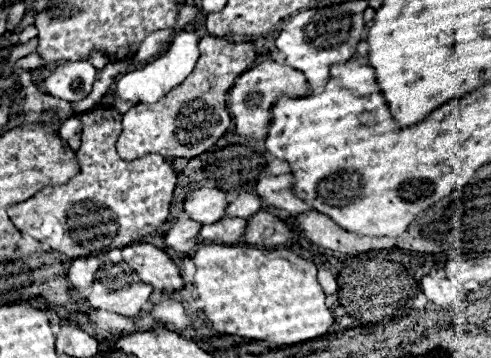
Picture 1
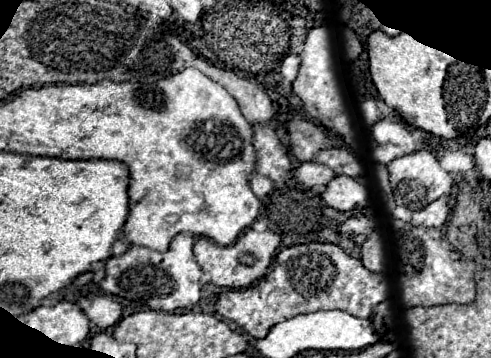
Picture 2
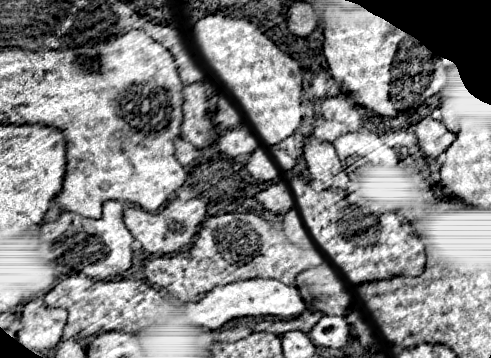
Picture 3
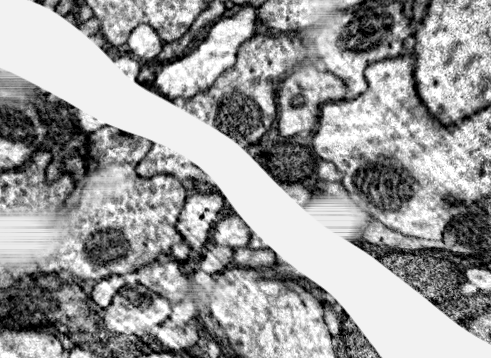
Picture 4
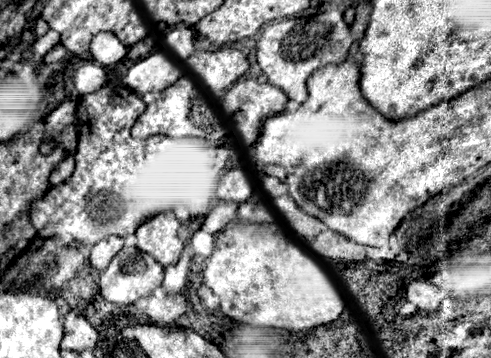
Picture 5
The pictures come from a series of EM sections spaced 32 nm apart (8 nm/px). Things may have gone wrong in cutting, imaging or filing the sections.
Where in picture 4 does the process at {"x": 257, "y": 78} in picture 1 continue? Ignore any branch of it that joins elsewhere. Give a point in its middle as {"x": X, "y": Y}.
{"x": 301, "y": 95}

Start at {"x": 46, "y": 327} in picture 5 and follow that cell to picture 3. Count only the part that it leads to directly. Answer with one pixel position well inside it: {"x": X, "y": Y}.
{"x": 482, "y": 167}

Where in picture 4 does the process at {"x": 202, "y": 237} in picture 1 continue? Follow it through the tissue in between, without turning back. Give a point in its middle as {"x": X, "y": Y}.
{"x": 248, "y": 258}

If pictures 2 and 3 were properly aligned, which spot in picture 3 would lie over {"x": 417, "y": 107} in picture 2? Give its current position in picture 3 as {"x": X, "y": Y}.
{"x": 363, "y": 84}

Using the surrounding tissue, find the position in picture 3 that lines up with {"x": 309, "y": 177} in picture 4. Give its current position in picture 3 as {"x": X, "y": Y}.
{"x": 205, "y": 154}

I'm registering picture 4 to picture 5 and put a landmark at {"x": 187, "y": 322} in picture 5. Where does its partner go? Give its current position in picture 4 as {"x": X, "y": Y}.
{"x": 197, "y": 351}

